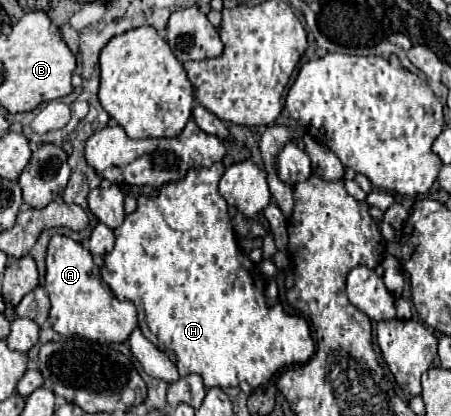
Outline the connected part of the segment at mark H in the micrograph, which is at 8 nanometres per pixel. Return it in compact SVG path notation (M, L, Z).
M221 162L211 168L189 168L183 180L165 184L155 198L141 194L137 210L115 228L115 246L103 258L101 276L119 300L135 304L143 336L173 358L181 376L199 374L207 388L229 388L243 380L251 386L261 386L281 368L305 362L313 354L313 338L309 324L301 316L285 314L281 304L275 308L265 304L255 268L249 266L247 270L243 264L247 256L237 244L227 202L217 192L223 172Z

